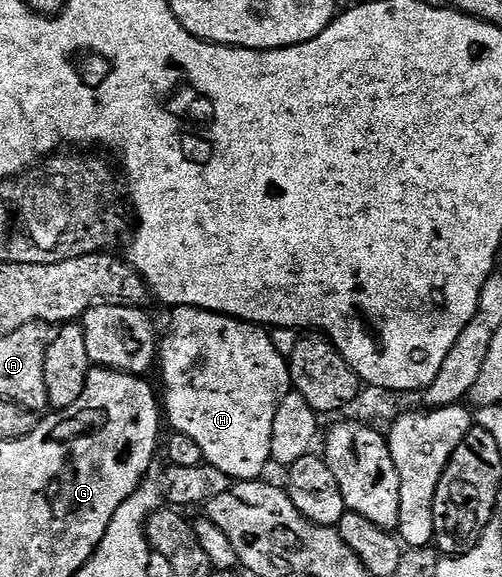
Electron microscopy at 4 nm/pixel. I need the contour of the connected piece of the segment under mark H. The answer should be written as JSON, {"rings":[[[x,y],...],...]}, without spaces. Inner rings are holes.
{"rings":[[[176,307],[170,312],[171,324],[167,327],[167,332],[163,335],[163,391],[161,387],[161,399],[165,404],[165,419],[172,423],[174,430],[186,437],[191,437],[193,440],[197,441],[198,445],[201,447],[201,453],[203,454],[204,460],[206,462],[213,464],[217,469],[221,469],[221,473],[225,473],[233,481],[255,481],[260,478],[259,475],[262,473],[266,467],[269,467],[271,463],[271,442],[273,441],[273,417],[277,413],[277,405],[279,400],[283,398],[284,395],[288,394],[292,390],[291,385],[291,369],[288,360],[281,357],[281,353],[277,353],[277,349],[273,349],[273,341],[271,340],[270,334],[264,328],[253,324],[244,323],[241,319],[232,319],[230,315],[218,315],[212,311],[202,311],[196,307]]]}

